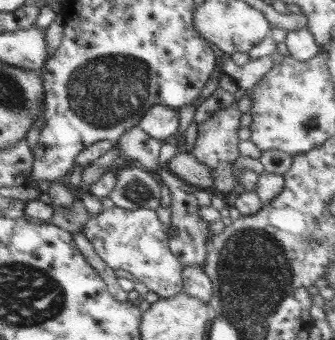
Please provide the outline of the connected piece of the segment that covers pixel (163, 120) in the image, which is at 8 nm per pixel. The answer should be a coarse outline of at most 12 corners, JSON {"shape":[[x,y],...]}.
{"shape":[[156,104],[146,110],[138,128],[150,138],[178,132],[178,110]]}

